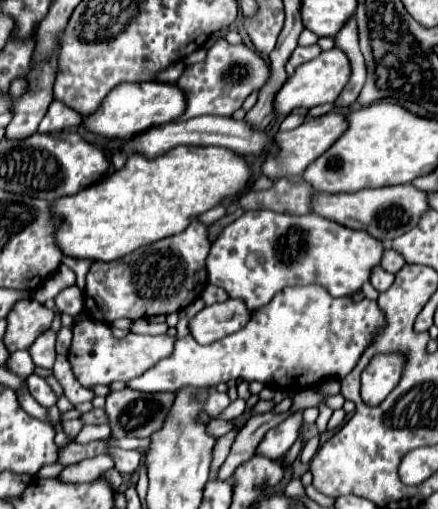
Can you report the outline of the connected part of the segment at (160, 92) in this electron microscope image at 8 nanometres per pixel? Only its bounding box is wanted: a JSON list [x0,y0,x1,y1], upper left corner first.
[85,82,187,140]

